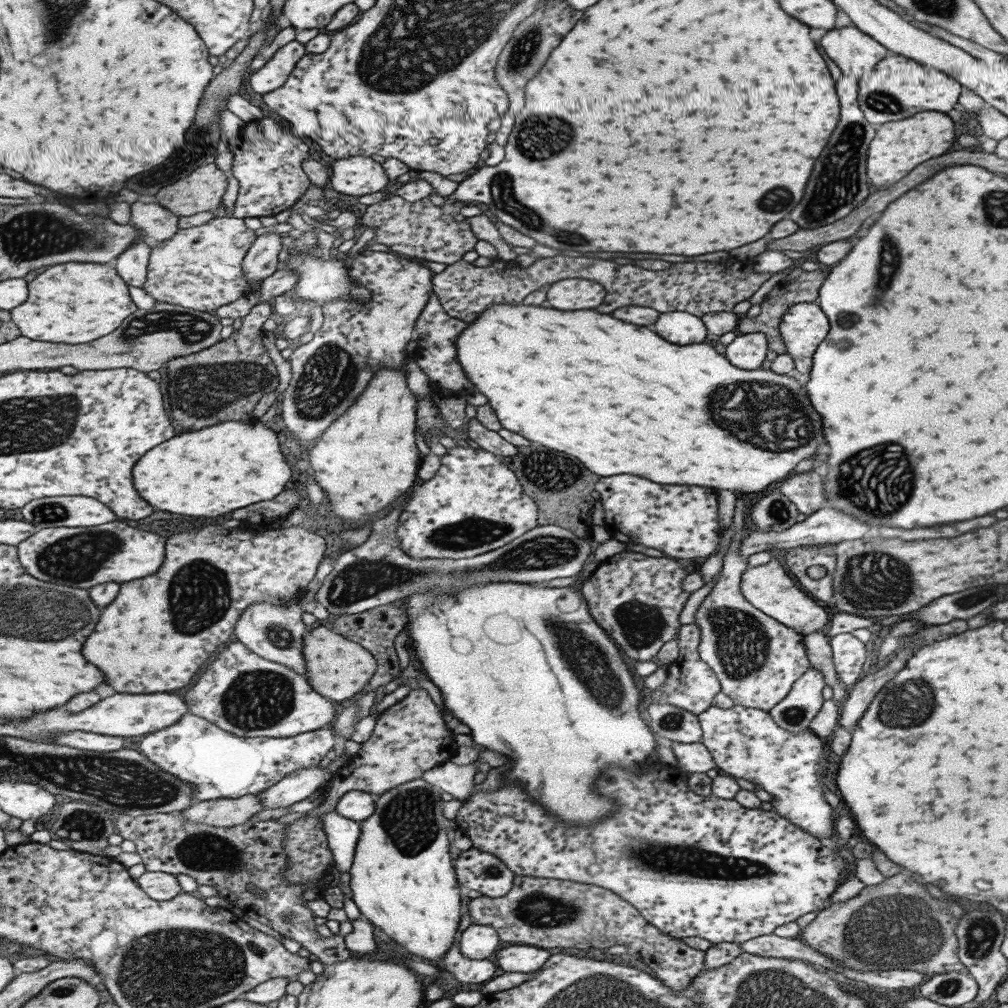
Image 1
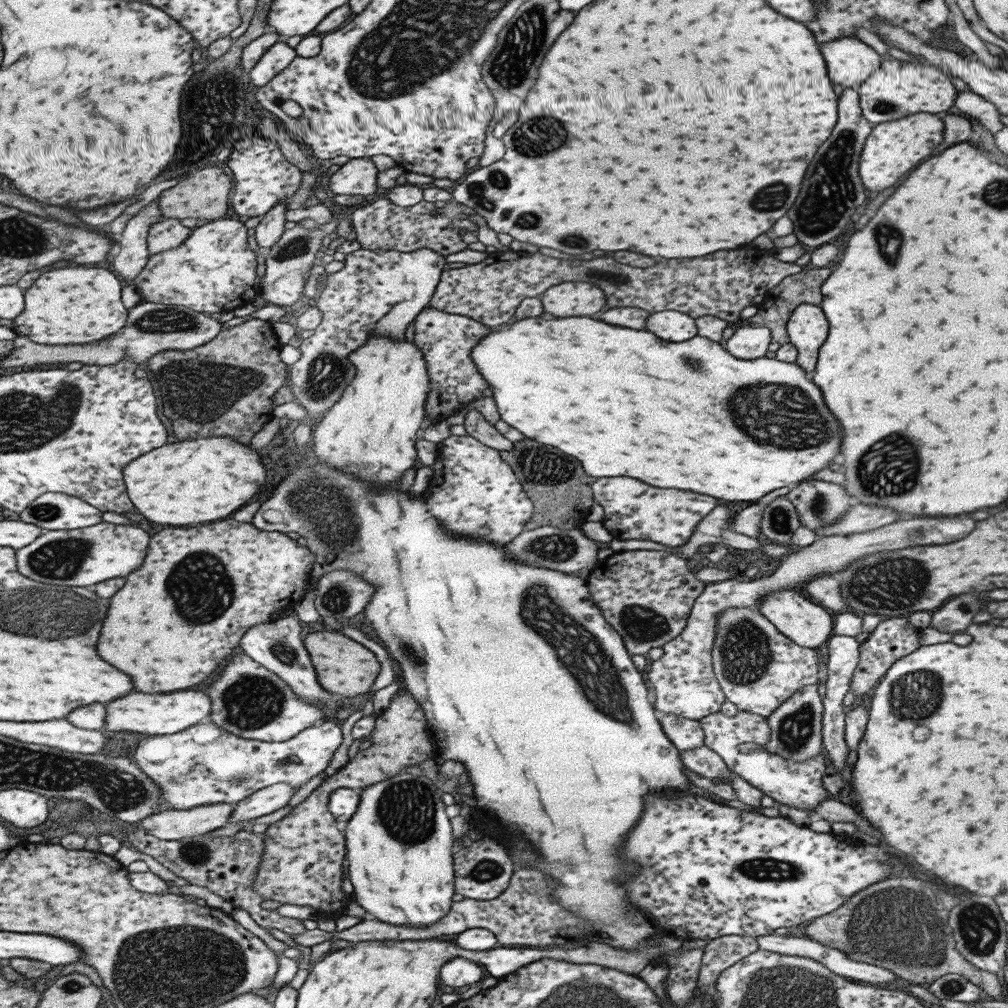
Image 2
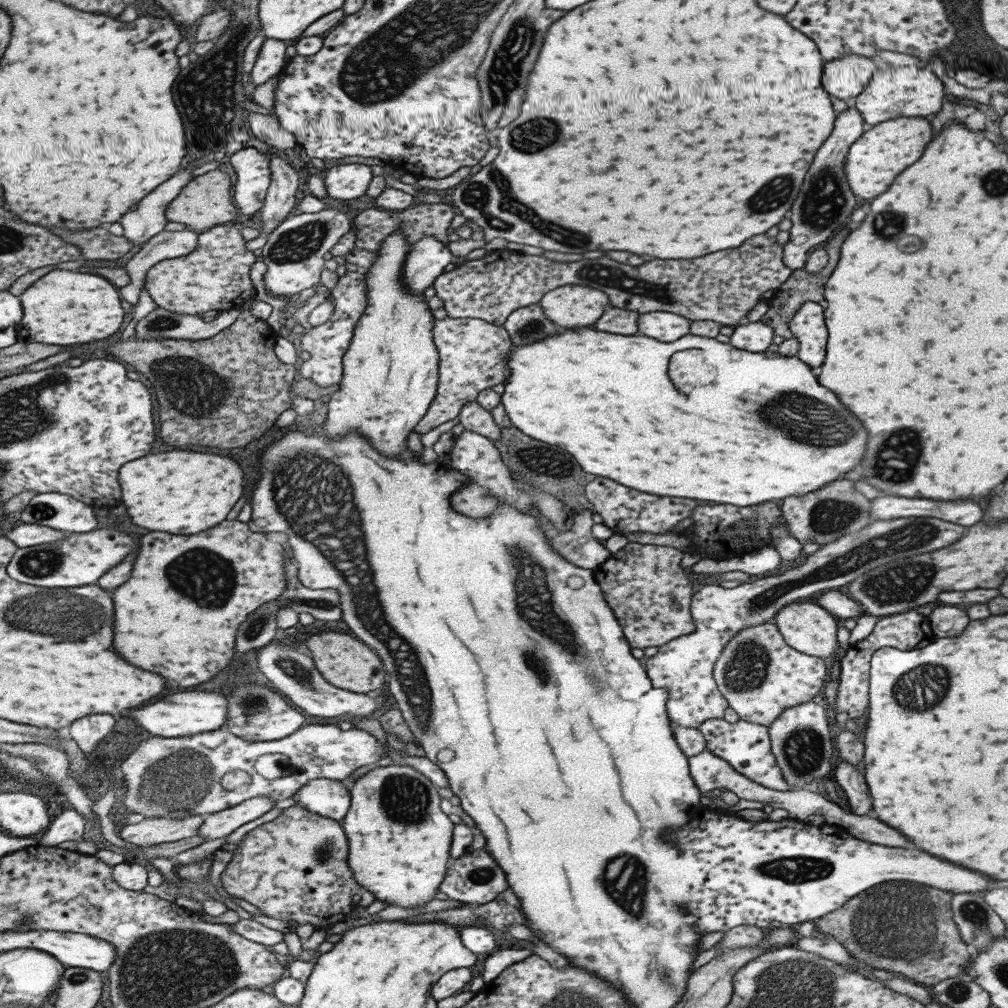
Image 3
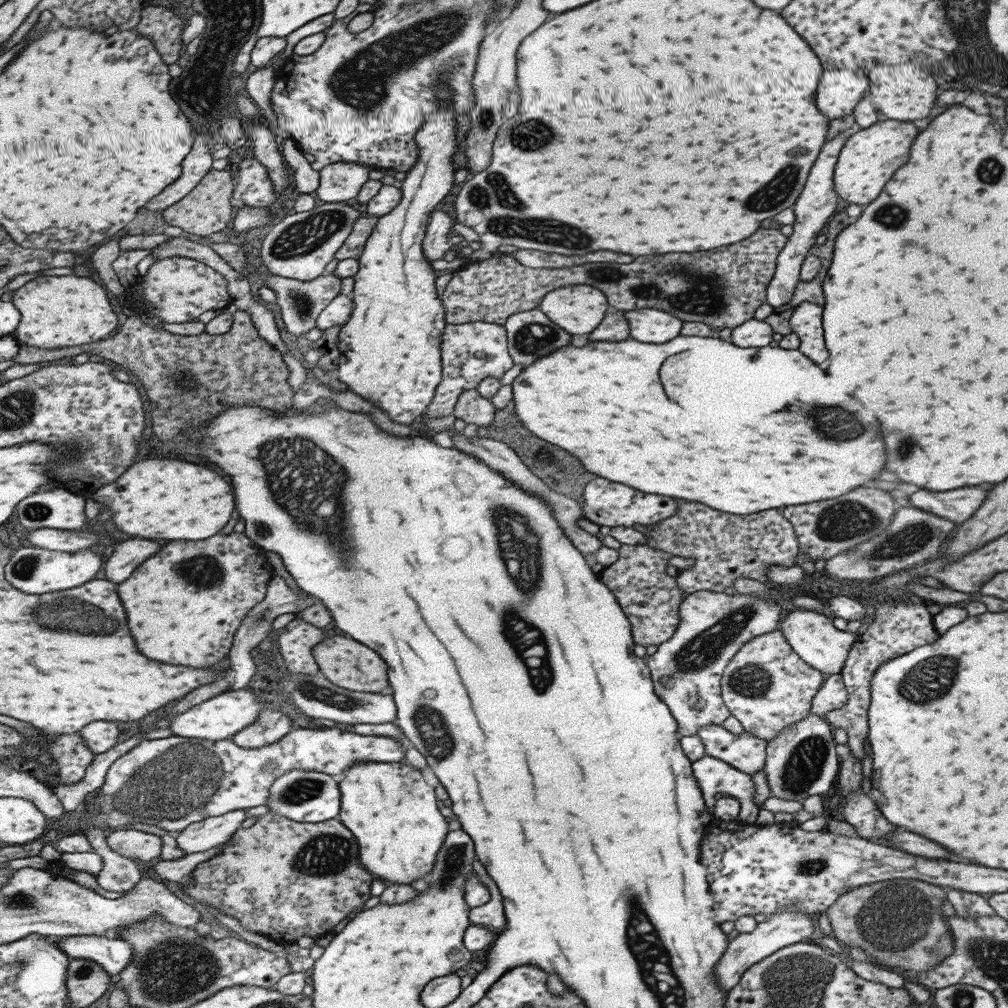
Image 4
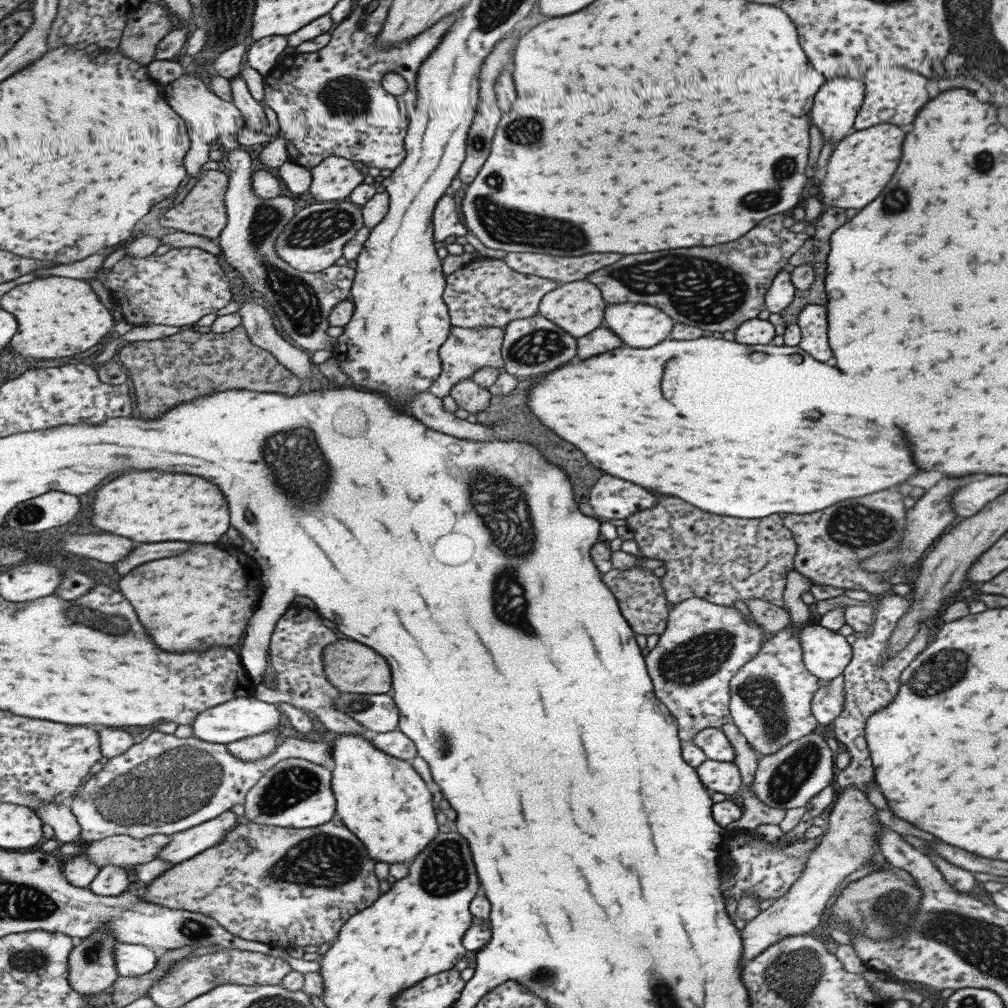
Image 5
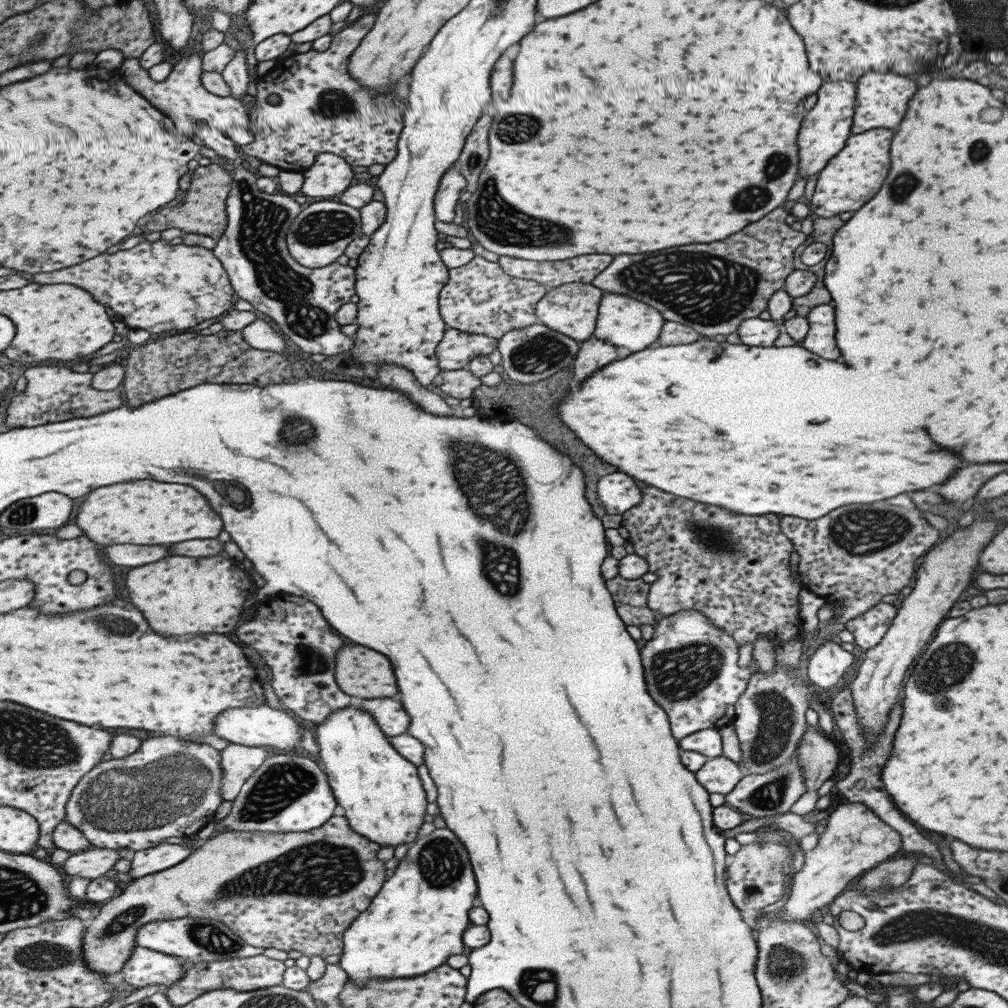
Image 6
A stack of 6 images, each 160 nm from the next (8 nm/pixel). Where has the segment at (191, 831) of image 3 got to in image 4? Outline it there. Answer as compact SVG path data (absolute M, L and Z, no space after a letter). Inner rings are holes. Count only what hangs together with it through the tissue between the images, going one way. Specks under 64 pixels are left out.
M119 829L108 833L108 845L125 858L141 860L147 864L158 861L163 848L161 836L135 829Z

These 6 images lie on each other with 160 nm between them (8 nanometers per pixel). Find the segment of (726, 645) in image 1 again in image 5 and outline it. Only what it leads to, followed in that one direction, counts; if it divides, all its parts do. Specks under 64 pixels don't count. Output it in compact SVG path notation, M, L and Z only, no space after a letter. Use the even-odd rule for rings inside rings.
M788 625L777 631L772 638L760 645L757 654L748 660L729 683L728 711L730 722L747 741L747 744L756 752L757 756L773 754L782 746L800 739L807 734L820 729L818 722L810 711L810 702L814 692L818 689L817 677L807 672L802 661L802 650L797 634L793 627Z

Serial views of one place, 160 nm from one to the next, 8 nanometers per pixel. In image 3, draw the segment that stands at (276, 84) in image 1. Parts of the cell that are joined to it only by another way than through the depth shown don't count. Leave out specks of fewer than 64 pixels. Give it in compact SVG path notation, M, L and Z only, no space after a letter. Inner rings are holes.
M269 38L260 50L256 65L251 72L252 80L255 84L265 84L273 76L281 75L281 72L288 63L287 58L288 42Z

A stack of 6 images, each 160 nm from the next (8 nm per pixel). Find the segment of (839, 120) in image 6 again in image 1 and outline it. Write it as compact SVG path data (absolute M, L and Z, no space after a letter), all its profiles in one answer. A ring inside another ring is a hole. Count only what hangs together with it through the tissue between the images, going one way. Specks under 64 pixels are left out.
M854 26L829 29L821 38L821 48L841 74L856 80L863 73L871 72L887 52L879 42Z

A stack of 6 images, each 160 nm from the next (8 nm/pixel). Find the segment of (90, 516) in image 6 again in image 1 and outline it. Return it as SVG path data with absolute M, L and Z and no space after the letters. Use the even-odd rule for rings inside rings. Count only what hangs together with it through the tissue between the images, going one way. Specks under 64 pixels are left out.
M236 420L220 422L215 426L201 430L188 430L186 433L177 435L171 440L156 446L155 449L151 449L148 454L145 454L144 457L137 462L136 468L133 470L133 479L136 480L137 491L139 491L141 498L145 498L151 506L155 506L157 510L165 510L165 512L173 512L173 514L185 514L185 516L196 518L217 518L218 516L227 514L227 512L233 513L237 509L244 509L246 506L249 506L249 504L255 505L255 502L272 501L287 490L285 486L287 486L287 482L291 480L291 476L293 476L293 470L292 467L289 466L289 462L285 460L285 456L283 456L282 444L279 443L277 433L259 421L237 422Z

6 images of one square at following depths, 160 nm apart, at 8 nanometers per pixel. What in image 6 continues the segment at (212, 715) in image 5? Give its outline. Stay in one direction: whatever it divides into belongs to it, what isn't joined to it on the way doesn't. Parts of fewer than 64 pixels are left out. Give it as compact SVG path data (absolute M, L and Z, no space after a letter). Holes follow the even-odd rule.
M267 703L251 708L231 708L217 716L214 723L216 727L211 734L243 746L269 746L277 750L293 750L303 738L301 728L299 728L300 723L297 722L295 716L293 718L288 712Z

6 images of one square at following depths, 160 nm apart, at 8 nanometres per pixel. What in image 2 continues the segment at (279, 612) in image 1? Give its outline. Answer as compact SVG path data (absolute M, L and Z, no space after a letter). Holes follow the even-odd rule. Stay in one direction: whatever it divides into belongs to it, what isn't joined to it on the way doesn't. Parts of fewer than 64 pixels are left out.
M293 611L287 617L276 617L257 624L245 633L244 640L241 643L242 649L253 660L260 662L265 668L272 670L283 678L293 689L293 692L301 698L309 700L309 702L321 702L328 708L339 710L341 699L329 694L329 691L325 690L319 684L319 680L317 680L317 672L313 668L313 660L311 660L311 656L309 656L309 652L305 648L303 638L301 638L303 626L299 622L297 615Z

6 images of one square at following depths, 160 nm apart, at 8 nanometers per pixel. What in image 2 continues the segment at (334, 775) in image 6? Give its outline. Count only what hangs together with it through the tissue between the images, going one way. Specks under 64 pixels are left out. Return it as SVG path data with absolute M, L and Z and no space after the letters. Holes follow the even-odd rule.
M408 770L372 784L361 792L355 816L346 826L348 873L354 884L352 899L366 908L372 918L396 925L422 927L435 924L448 915L454 887L451 872L451 819L445 812L443 789L427 776Z

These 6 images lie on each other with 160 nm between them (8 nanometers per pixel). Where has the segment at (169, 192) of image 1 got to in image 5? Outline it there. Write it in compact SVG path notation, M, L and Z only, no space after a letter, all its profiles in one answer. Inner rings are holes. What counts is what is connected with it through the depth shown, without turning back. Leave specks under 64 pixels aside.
M210 170L205 171L201 176L197 178L196 184L188 189L186 193L179 198L179 202L175 202L177 206L171 208L167 214L161 216L161 224L165 228L175 228L177 231L183 231L186 233L196 234L207 238L220 238L221 233L224 232L224 228L227 224L227 209L226 209L226 194L228 193L228 186L230 183L230 175L224 174L223 170Z

